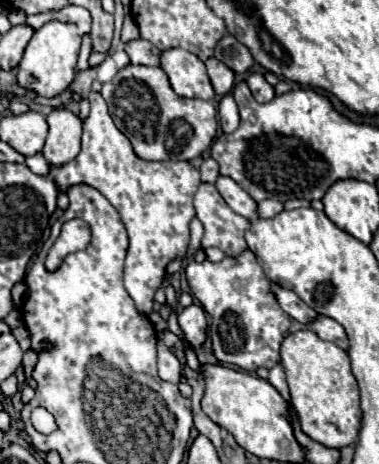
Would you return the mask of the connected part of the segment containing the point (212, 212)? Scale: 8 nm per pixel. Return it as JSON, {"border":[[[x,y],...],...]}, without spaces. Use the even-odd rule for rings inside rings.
{"border":[[[199,185],[195,193],[195,211],[197,219],[205,227],[205,235],[201,239],[203,249],[217,247],[231,257],[237,257],[243,249],[247,249],[243,233],[249,227],[249,221],[229,209],[215,185]]]}

